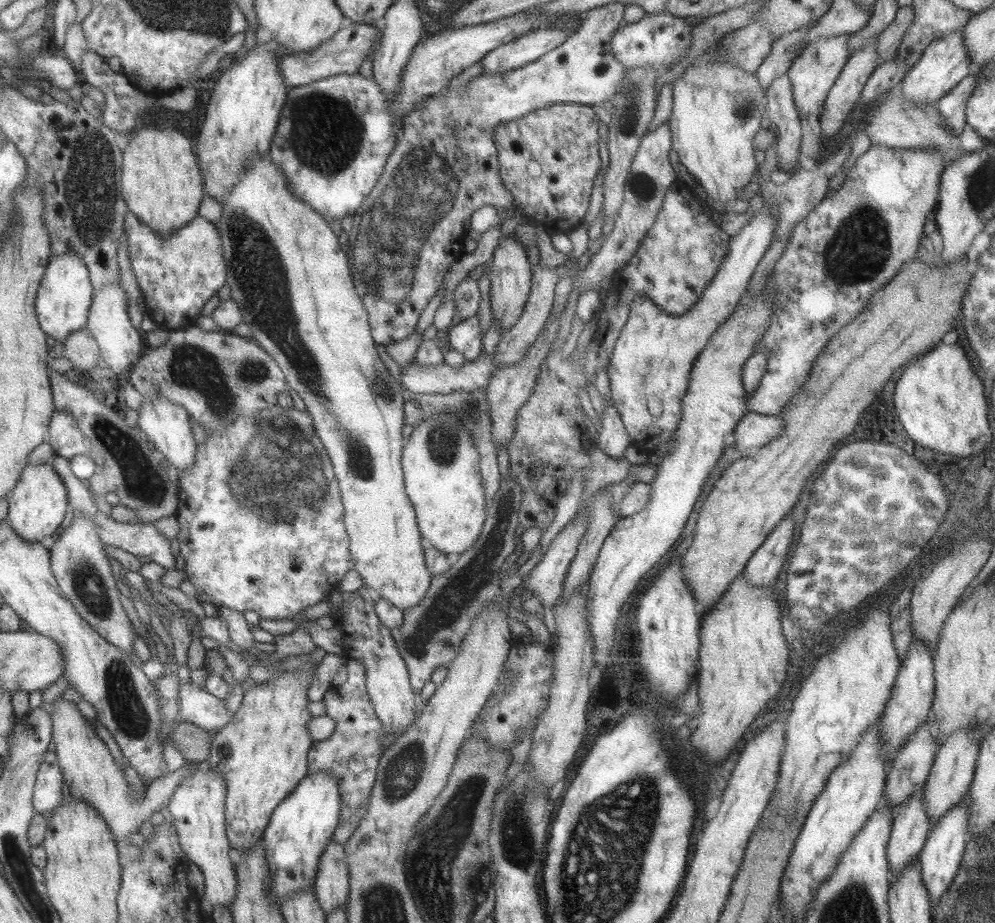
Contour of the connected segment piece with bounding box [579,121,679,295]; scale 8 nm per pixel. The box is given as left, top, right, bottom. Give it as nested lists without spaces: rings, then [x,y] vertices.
[[[667,121],[641,138],[624,182],[624,203],[614,217],[612,232],[607,235],[599,251],[589,258],[589,262],[582,270],[579,295],[586,288],[599,288],[599,281],[603,277],[611,277],[617,269],[623,268],[641,239],[647,234],[646,230],[653,224],[657,212],[663,206],[666,190],[671,184],[679,182],[677,172],[674,172],[669,164],[668,154],[671,149],[671,133]]]

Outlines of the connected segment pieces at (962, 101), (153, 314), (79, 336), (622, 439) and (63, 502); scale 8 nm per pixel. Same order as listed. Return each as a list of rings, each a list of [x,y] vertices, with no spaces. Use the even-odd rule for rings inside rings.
[[[973,71],[964,76],[949,92],[934,102],[934,107],[948,124],[949,131],[956,134],[955,136],[961,133],[966,123],[966,102],[976,87],[977,73],[978,71]]]
[[[128,212],[122,229],[128,244],[130,267],[144,299],[145,314],[167,330],[195,325],[203,304],[215,296],[226,281],[226,262],[217,227],[197,215],[169,236],[159,236]]]
[[[86,327],[69,334],[62,344],[61,358],[69,359],[71,367],[84,374],[101,359],[97,344]]]
[[[603,398],[603,406],[603,414],[599,418],[602,427],[597,436],[598,449],[611,458],[621,458],[625,448],[630,445],[627,431],[613,402],[608,404]]]
[[[49,462],[39,466],[27,463],[14,491],[8,495],[6,522],[27,542],[40,542],[42,538],[54,537],[65,516],[68,504],[66,496],[67,491],[63,487],[61,477],[50,467]]]

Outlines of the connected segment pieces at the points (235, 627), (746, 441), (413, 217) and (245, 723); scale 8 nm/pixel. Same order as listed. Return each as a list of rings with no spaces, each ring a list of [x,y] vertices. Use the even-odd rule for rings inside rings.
[[[201,603],[205,617],[213,618],[213,616],[221,616],[227,624],[228,637],[230,641],[238,646],[242,651],[253,647],[253,637],[251,636],[251,626],[244,620],[242,612],[231,610],[223,606],[215,606],[211,603]]]
[[[754,412],[745,416],[734,426],[733,436],[740,456],[749,456],[765,446],[773,437],[782,432],[782,422],[777,415],[761,416]]]
[[[621,3],[605,4],[582,13],[579,26],[573,31],[559,46],[552,48],[549,52],[543,54],[522,66],[515,68],[515,70],[508,70],[507,72],[485,72],[479,74],[475,78],[468,80],[464,88],[460,90],[452,90],[447,88],[447,93],[440,97],[427,97],[427,102],[417,110],[411,110],[405,114],[402,120],[402,130],[400,138],[397,139],[395,147],[387,155],[386,165],[383,172],[380,174],[375,186],[363,201],[363,204],[356,210],[356,214],[352,215],[351,232],[347,234],[348,247],[347,257],[350,268],[351,278],[359,298],[361,299],[364,310],[368,316],[368,325],[370,326],[371,339],[378,345],[388,346],[391,343],[397,343],[409,337],[413,332],[424,306],[431,300],[434,292],[442,283],[442,278],[445,276],[449,264],[454,263],[454,260],[464,253],[463,242],[465,240],[465,229],[463,229],[463,220],[478,208],[483,205],[491,205],[496,209],[503,208],[511,212],[514,208],[512,196],[504,189],[502,182],[498,175],[497,153],[495,150],[495,143],[493,143],[493,129],[496,124],[502,123],[506,120],[519,118],[526,114],[526,112],[534,111],[538,108],[551,106],[559,102],[577,103],[583,105],[591,105],[594,103],[611,102],[614,92],[618,92],[618,88],[622,86],[624,78],[626,77],[627,69],[611,54],[610,51],[610,36],[613,34],[615,28],[623,21],[624,5]]]
[[[307,665],[303,667],[300,671],[282,673],[283,667],[279,666],[280,675],[274,677],[267,683],[261,685],[247,683],[245,688],[245,694],[242,696],[239,708],[231,716],[231,720],[221,729],[215,733],[215,736],[210,740],[210,751],[206,761],[208,762],[208,767],[211,772],[222,776],[223,782],[225,783],[225,798],[224,798],[224,818],[225,818],[225,829],[226,838],[229,840],[229,845],[231,849],[235,849],[239,854],[243,851],[251,851],[253,845],[255,845],[255,840],[259,840],[262,837],[265,828],[269,824],[269,818],[271,818],[271,813],[273,809],[295,788],[296,784],[306,775],[307,772],[307,752],[313,744],[312,738],[307,734],[306,722],[312,717],[312,715],[307,712],[306,702],[307,699],[306,690],[311,682],[311,676],[313,676],[313,671],[316,669],[317,665]]]

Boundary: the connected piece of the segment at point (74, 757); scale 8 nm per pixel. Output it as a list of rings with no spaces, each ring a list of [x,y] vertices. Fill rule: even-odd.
[[[59,696],[50,704],[47,712],[50,714],[52,722],[51,740],[56,754],[55,762],[61,769],[64,783],[69,790],[69,796],[84,800],[89,806],[98,810],[115,843],[122,842],[123,837],[128,834],[137,833],[137,829],[141,827],[141,822],[147,821],[153,812],[159,812],[162,807],[166,806],[178,784],[181,784],[183,779],[190,774],[192,764],[195,763],[185,760],[181,767],[176,770],[167,771],[163,776],[152,779],[147,784],[147,791],[144,792],[140,803],[136,803],[132,797],[130,786],[113,761],[107,747],[95,735],[87,723],[89,720],[77,711],[75,704],[64,701]]]

